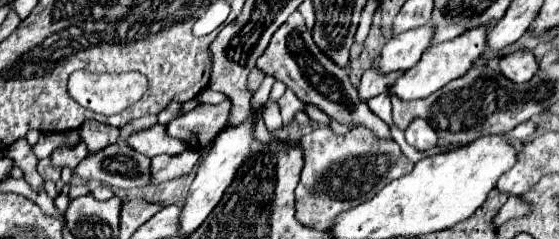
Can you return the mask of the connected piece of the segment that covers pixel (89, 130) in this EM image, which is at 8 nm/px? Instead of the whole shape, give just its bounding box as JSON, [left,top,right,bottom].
[80,120,120,152]

